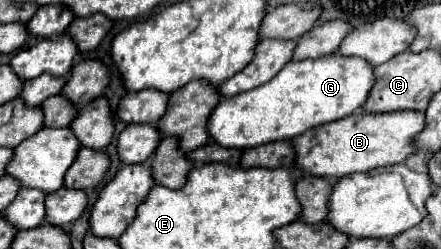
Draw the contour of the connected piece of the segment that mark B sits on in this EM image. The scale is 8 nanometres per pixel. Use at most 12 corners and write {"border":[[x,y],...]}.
{"border":[[356,112],[292,140],[296,168],[342,178],[412,154],[422,112]]}

